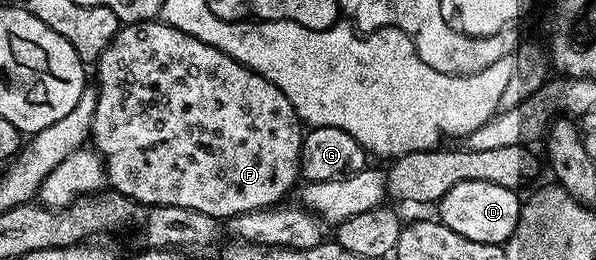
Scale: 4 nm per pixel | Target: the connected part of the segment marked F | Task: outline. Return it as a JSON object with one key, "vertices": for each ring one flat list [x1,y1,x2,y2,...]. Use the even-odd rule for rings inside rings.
{"vertices":[[156,18,124,23,120,27,119,33,109,42,109,46,105,46,105,50,99,56,94,68,93,80,97,85,97,110,93,110,89,140,95,151,103,157,103,169,107,171,107,183,114,191,128,196,137,204,185,206,189,210,197,210,201,214,226,218,242,212,252,212,258,208,270,208,278,205,282,201,279,199,291,187,293,187,292,189,296,187,295,180,300,179,299,151,305,131,304,125,293,110,289,98,285,98,285,94,281,94,281,90,277,90,277,86,273,86,273,82,269,82,261,74,257,74,252,68,247,68,241,62,229,58,229,54,225,54,221,50,177,30,172,24]]}

